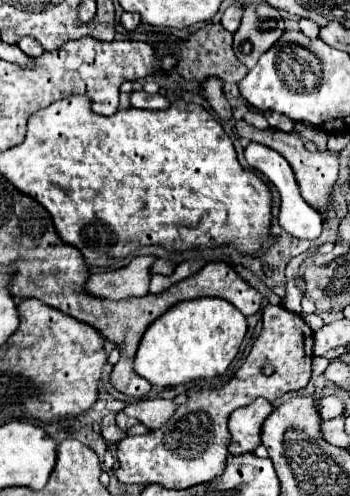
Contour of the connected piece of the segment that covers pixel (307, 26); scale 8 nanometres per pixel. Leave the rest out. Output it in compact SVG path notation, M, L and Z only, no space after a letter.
M301 18L298 23L299 23L299 27L301 31L307 37L314 39L318 36L320 27L314 21L307 19L307 18Z

